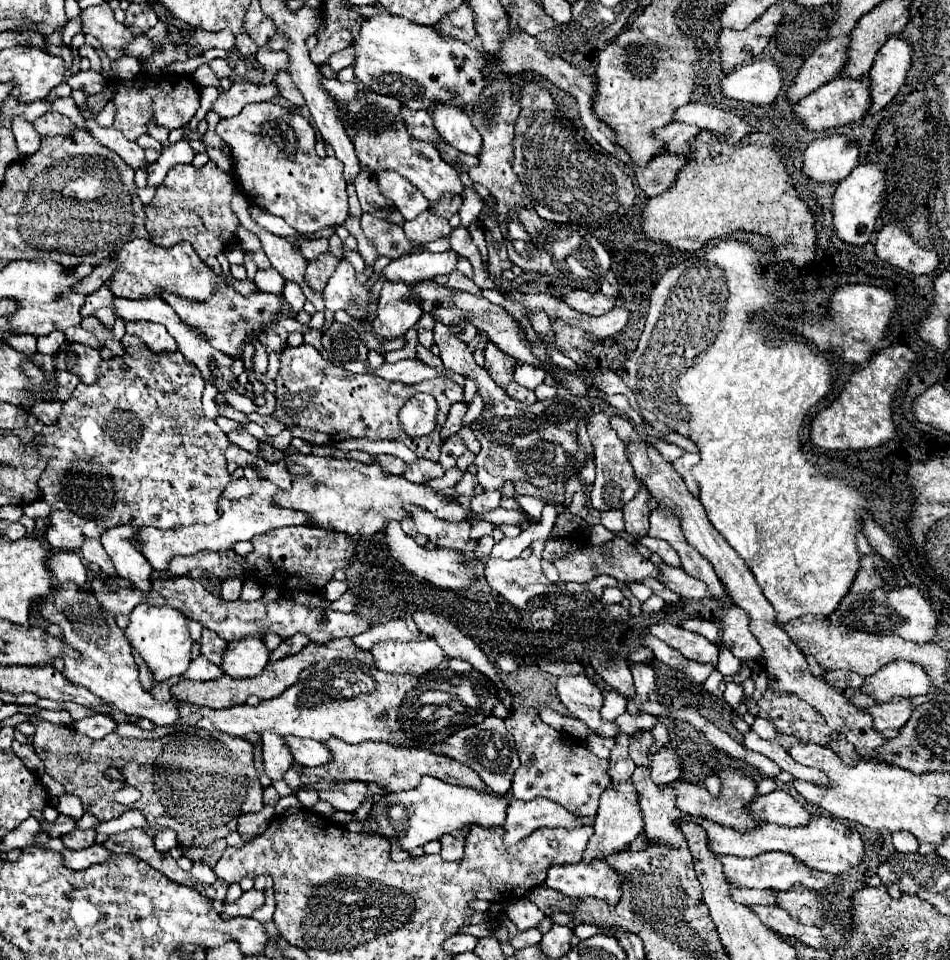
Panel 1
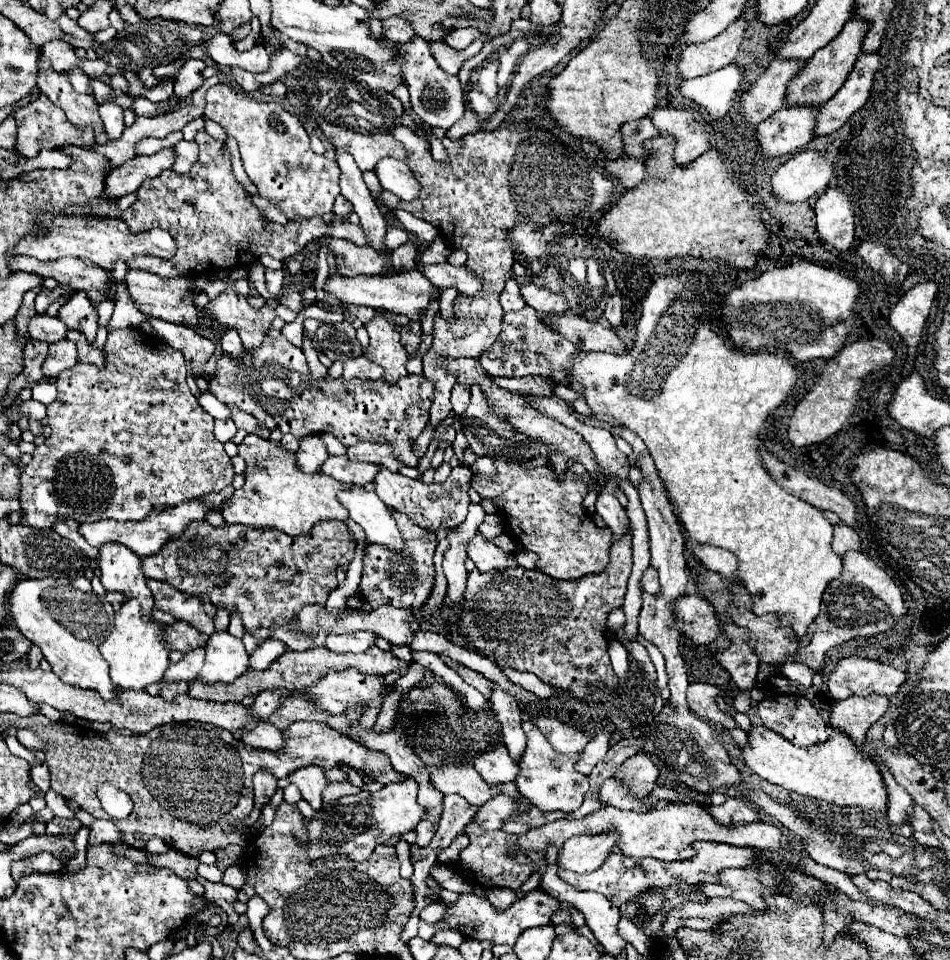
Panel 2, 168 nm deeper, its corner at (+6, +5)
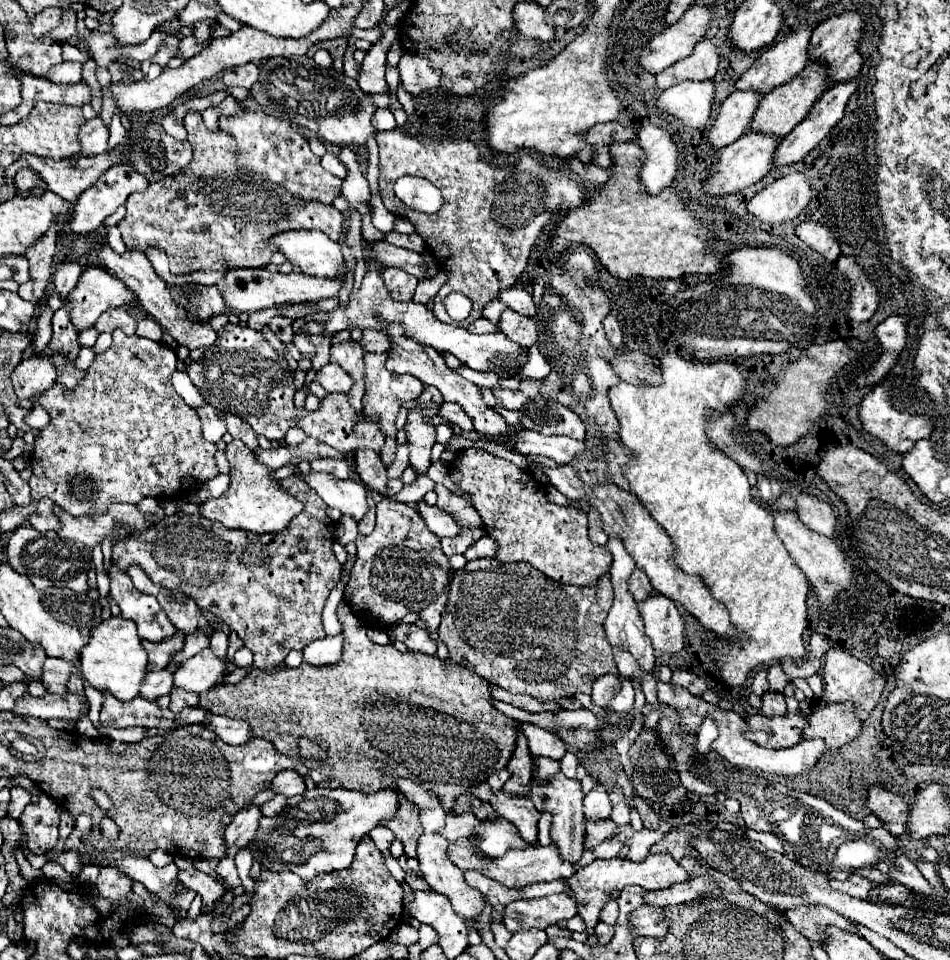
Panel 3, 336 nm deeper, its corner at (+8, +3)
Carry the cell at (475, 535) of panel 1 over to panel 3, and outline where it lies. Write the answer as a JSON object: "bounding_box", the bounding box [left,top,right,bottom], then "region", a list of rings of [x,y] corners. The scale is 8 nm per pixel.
{"bounding_box":[419,588,447,630],"region":[[[447,588],[435,602],[431,602],[427,608],[423,608],[419,612],[419,618],[425,622],[427,630],[437,630],[437,626],[441,622],[441,612],[445,610],[445,602],[447,602]]]}

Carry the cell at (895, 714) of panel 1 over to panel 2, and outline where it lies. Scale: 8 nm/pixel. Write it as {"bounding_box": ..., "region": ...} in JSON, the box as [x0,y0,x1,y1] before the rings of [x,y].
{"bounding_box":[829,694,889,744],"region":[[[871,694],[867,698],[851,696],[831,706],[829,724],[845,730],[857,744],[865,738],[869,726],[879,720],[889,708],[889,698]]]}

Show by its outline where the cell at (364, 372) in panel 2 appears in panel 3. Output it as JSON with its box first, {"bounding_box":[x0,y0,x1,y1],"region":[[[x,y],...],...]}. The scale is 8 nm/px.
{"bounding_box":[313,364,353,394],"region":[[[325,364],[321,370],[317,370],[313,382],[321,384],[325,388],[327,394],[335,394],[335,392],[349,392],[353,380],[337,366],[337,364]]]}

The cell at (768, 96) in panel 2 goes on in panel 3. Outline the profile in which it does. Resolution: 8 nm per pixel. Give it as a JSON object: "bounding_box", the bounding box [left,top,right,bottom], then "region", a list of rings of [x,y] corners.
{"bounding_box":[707,92,761,150],"region":[[[735,92],[727,96],[719,108],[713,128],[707,134],[711,148],[719,150],[727,144],[733,144],[741,134],[749,130],[749,122],[757,110],[759,98],[761,96],[755,92]]]}

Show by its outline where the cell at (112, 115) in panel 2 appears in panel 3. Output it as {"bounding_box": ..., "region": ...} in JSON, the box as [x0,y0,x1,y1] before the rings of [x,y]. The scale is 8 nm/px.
{"bounding_box":[79,116,109,156],"region":[[[99,116],[83,124],[83,128],[79,130],[79,142],[81,142],[81,150],[79,150],[81,156],[97,156],[107,150],[109,130]]]}

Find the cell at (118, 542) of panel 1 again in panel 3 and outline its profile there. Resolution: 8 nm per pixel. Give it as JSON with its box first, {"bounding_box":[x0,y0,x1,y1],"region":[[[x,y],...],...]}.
{"bounding_box":[109,566,179,642],"region":[[[111,566],[109,576],[111,576],[111,596],[117,600],[121,614],[137,624],[141,640],[161,642],[179,632],[171,624],[171,620],[167,620],[167,614],[159,606],[157,598],[139,594],[127,572]]]}

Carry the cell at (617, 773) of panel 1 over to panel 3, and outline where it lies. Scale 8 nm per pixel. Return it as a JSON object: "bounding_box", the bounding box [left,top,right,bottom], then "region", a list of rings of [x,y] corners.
{"bounding_box":[559,752,579,778],"region":[[[567,752],[561,760],[559,760],[559,766],[561,766],[561,772],[567,776],[567,778],[575,778],[575,766],[579,764],[579,760],[571,754],[571,752]]]}

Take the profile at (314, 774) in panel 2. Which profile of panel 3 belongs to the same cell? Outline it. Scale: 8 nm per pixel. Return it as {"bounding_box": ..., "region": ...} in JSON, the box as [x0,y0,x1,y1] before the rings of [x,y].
{"bounding_box":[269,770,305,796],"region":[[[295,770],[279,772],[273,780],[273,784],[269,784],[269,788],[275,794],[283,794],[283,796],[301,796],[305,792],[303,778]]]}

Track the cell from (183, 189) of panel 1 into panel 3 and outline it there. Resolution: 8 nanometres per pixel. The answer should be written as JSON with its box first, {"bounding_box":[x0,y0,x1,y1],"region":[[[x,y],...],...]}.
{"bounding_box":[119,110,343,274],"region":[[[187,110],[183,116],[187,130],[187,140],[193,146],[193,160],[171,178],[163,178],[149,184],[145,192],[135,192],[127,198],[127,214],[119,222],[127,248],[145,250],[147,246],[159,246],[167,252],[173,274],[189,274],[191,270],[211,268],[211,270],[233,270],[233,268],[263,268],[275,248],[269,238],[287,230],[321,230],[331,240],[339,240],[343,234],[343,214],[333,206],[325,204],[299,204],[291,192],[263,180],[263,176],[243,176],[235,164],[235,140],[223,130],[209,130],[199,112]]]}

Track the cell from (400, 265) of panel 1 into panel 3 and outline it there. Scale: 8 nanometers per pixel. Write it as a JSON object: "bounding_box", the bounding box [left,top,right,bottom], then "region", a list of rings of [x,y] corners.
{"bounding_box":[271,230,343,278],"region":[[[289,230],[275,234],[271,244],[309,276],[335,278],[343,264],[341,246],[319,230]]]}

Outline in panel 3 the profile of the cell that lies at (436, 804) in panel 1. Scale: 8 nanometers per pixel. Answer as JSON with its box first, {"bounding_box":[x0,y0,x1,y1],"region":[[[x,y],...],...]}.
{"bounding_box":[253,788,399,880],"region":[[[313,788],[303,796],[291,796],[283,814],[267,818],[263,816],[253,840],[261,852],[263,866],[271,872],[283,868],[299,874],[303,880],[313,880],[317,874],[343,870],[351,864],[359,840],[369,834],[383,818],[395,816],[399,808],[397,794],[393,790],[381,790],[375,794],[363,794],[353,790],[327,790]]]}

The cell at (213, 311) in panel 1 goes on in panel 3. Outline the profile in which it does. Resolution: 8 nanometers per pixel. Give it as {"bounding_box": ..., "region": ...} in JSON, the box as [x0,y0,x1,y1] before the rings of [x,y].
{"bounding_box":[67,266,135,332],"region":[[[87,266],[79,276],[77,286],[67,294],[71,322],[79,332],[91,328],[105,310],[129,306],[133,302],[135,294],[119,278],[99,266]]]}

